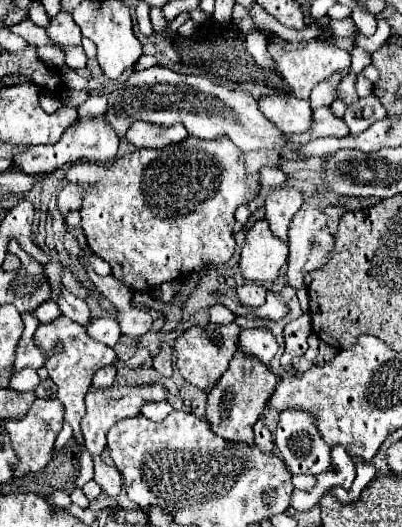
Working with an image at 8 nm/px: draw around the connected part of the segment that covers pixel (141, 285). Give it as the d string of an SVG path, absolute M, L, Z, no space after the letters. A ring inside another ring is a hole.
M320 107L312 113L312 127L310 131L306 133L300 133L300 135L288 135L286 137L286 147L276 147L276 149L258 149L258 151L240 151L230 139L226 137L218 137L218 139L212 139L212 141L202 141L198 137L186 137L184 141L180 143L174 143L174 145L168 145L168 147L162 147L162 149L136 149L124 157L120 157L114 165L106 167L106 165L98 165L98 163L78 163L70 167L66 171L66 179L70 183L80 185L90 185L86 191L84 191L84 197L82 197L82 207L80 207L80 215L82 215L82 229L84 229L84 235L88 239L88 247L94 251L94 255L102 257L110 269L112 269L112 275L116 279L120 279L124 285L128 285L130 289L134 291L150 291L166 281L176 281L176 279L184 279L186 275L190 273L196 273L196 271L202 271L204 267L216 267L216 265L222 265L222 263L228 263L232 253L234 253L234 247L236 247L236 241L234 241L234 213L240 205L256 199L256 195L260 193L260 169L262 167L272 167L272 169L280 169L280 159L306 159L304 155L298 155L296 147L302 145L302 143L308 143L312 139L318 139L318 137L346 137L348 135L348 127L342 119L334 117L334 113L330 111L330 107Z

